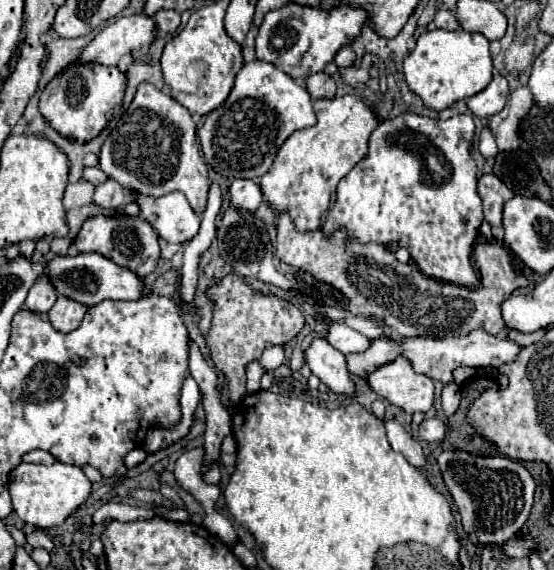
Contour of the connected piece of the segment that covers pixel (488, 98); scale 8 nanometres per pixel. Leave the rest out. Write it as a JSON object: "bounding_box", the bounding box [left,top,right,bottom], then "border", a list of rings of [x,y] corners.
{"bounding_box":[467,74,509,118],"border":[[[495,74],[491,84],[485,90],[481,90],[479,94],[475,94],[475,96],[471,96],[467,100],[467,106],[475,116],[489,118],[489,116],[493,116],[493,114],[503,110],[507,96],[509,96],[507,78],[501,76],[501,74]]]}

